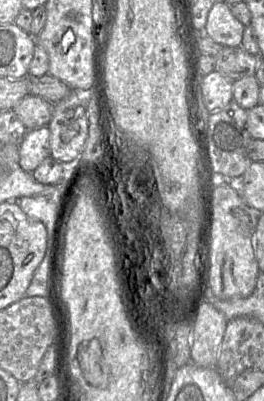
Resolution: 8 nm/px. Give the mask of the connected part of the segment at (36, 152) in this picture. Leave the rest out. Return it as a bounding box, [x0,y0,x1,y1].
[19,127,51,173]

